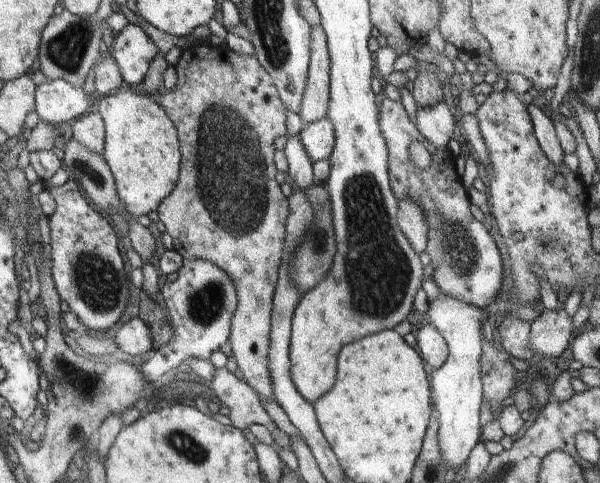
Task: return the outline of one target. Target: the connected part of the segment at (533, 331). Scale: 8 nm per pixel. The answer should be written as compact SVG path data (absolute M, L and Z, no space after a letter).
M561 306L557 310L545 309L530 322L530 349L546 357L558 357L569 344L574 332L572 318Z

